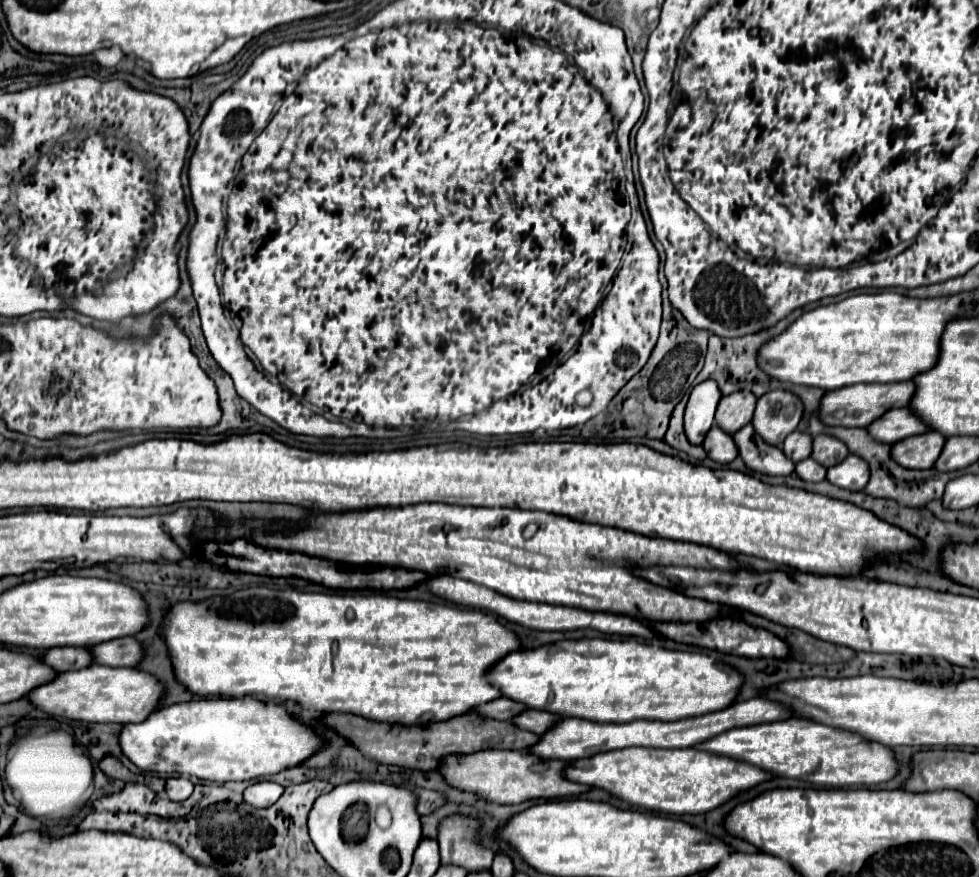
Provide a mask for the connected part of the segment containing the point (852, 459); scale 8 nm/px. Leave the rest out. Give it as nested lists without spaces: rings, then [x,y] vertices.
[[[850,454],[848,458],[844,458],[844,462],[828,468],[826,478],[838,488],[846,488],[852,492],[864,490],[864,486],[868,484],[868,462],[856,458],[856,454]]]

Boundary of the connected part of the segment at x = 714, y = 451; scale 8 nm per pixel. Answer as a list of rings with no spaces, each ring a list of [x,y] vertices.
[[[718,426],[710,428],[710,432],[706,434],[706,440],[704,440],[702,446],[708,452],[708,456],[712,460],[720,462],[720,464],[728,464],[738,456],[738,450],[736,450],[732,434],[720,430]]]

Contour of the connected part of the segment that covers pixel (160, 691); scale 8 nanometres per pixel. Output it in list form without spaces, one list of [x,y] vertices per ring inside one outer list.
[[[92,664],[84,670],[62,672],[46,686],[40,686],[28,694],[30,702],[54,716],[84,722],[114,722],[114,724],[136,724],[144,722],[150,712],[156,712],[164,698],[164,684],[150,672],[138,668],[110,668]]]

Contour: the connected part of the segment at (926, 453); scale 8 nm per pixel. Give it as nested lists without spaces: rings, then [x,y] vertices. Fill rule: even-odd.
[[[932,432],[910,436],[892,444],[892,458],[904,468],[932,468],[944,448],[944,442],[946,438]]]

